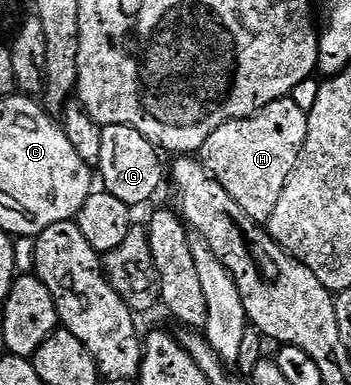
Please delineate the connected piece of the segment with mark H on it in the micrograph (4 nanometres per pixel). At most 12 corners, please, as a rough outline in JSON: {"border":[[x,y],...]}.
{"border":[[293,97],[225,122],[200,161],[269,223],[308,136]]}

